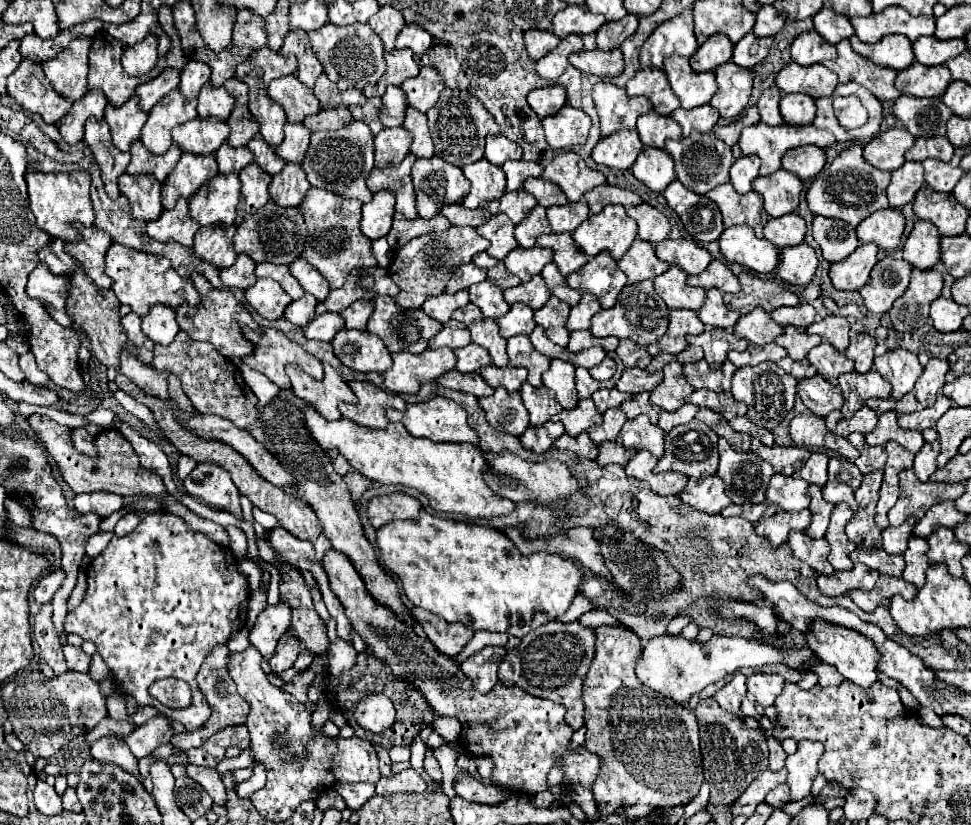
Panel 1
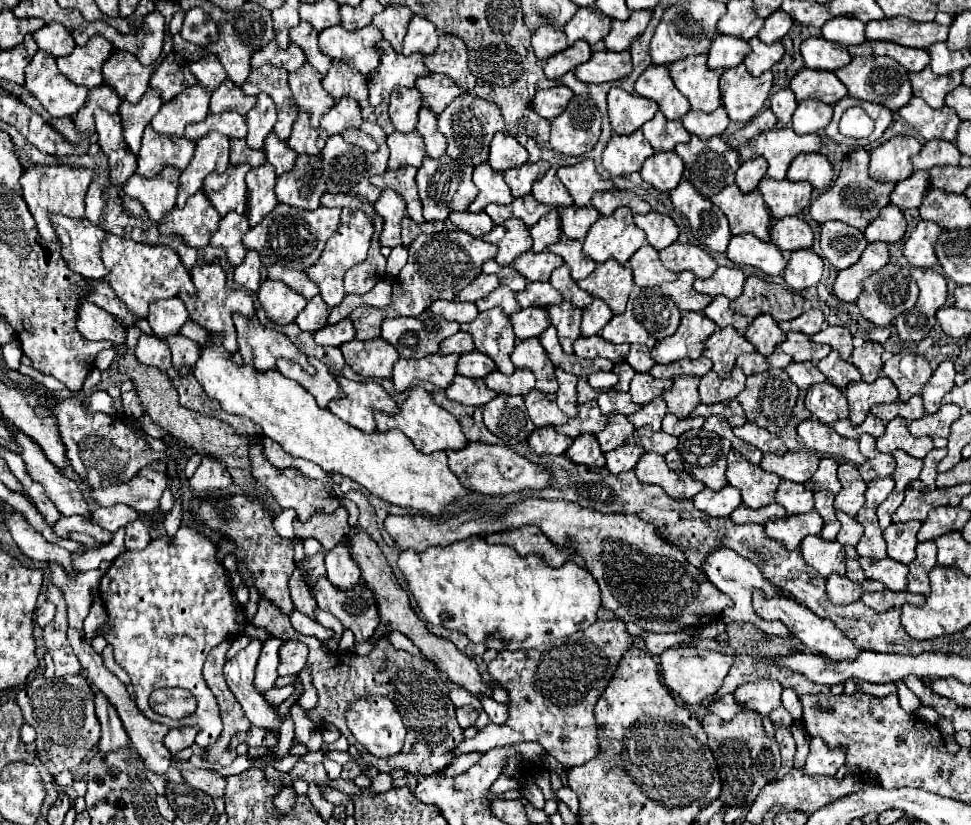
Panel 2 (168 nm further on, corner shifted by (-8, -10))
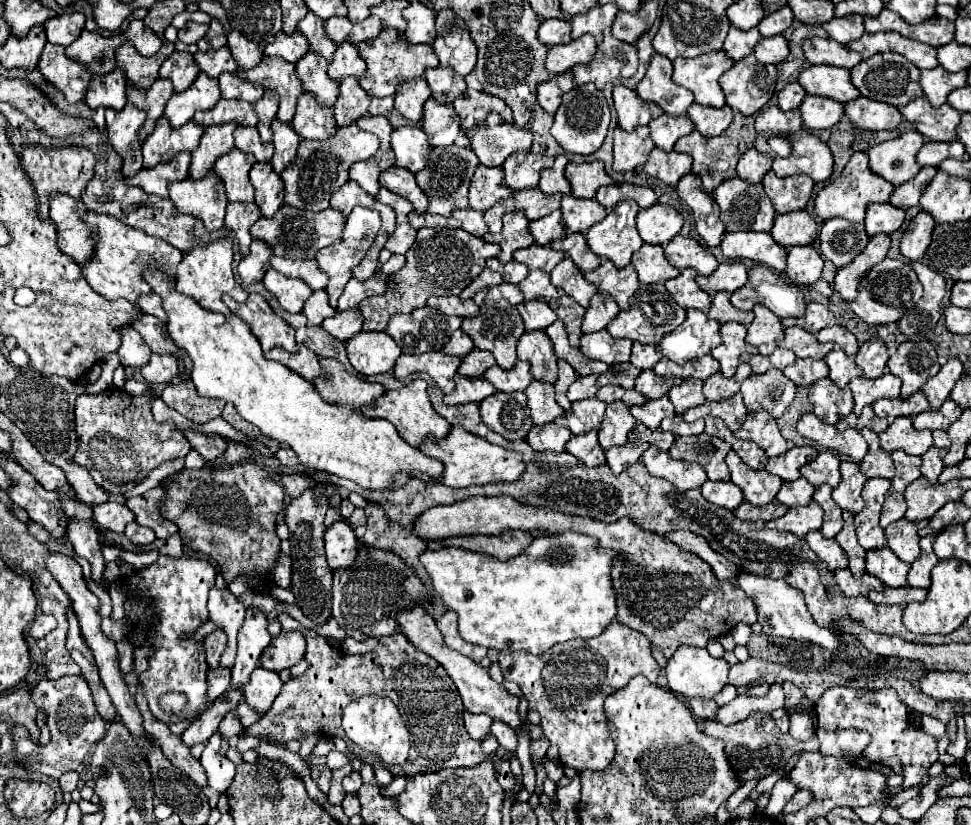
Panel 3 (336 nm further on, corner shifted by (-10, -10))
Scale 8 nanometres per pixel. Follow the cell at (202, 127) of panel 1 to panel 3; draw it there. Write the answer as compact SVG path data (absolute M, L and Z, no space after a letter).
M218 100L218 104L212 110L196 112L194 120L202 126L224 124L224 122L256 126L256 112L254 106L244 100Z

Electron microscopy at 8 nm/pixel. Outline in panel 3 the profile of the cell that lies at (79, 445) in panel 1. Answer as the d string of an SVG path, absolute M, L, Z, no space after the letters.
M108 388L98 394L82 394L76 400L76 434L78 450L74 462L84 466L96 484L100 484L110 494L126 494L136 484L140 484L158 464L186 456L190 452L190 442L172 422L156 422L152 416L152 400L156 398L154 390L148 388L148 394L130 396L120 388Z

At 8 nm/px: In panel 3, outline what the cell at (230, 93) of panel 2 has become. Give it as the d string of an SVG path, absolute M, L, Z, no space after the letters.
M224 72L220 78L220 90L222 90L222 98L238 98L238 100L246 100L246 102L256 102L262 98L264 88L260 84L252 84L240 76L236 76L236 72Z

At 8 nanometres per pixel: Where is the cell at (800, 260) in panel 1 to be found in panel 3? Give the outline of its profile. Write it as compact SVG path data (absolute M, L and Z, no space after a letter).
M794 246L788 252L788 278L798 286L814 284L822 274L824 260L812 246Z

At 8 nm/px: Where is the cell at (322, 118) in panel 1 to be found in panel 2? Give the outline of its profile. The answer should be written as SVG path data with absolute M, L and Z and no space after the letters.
M348 96L338 100L330 108L330 112L324 114L320 120L320 128L326 130L330 136L342 134L342 130L348 130L348 128L360 128L360 124L362 124L360 106L356 100L352 100Z

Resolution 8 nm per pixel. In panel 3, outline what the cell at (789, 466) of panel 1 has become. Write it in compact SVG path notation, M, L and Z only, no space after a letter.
M794 446L786 454L772 456L766 464L766 470L770 474L780 476L784 482L796 480L796 478L800 478L800 472L798 472L800 466L816 460L816 456L818 456L818 452L812 446Z

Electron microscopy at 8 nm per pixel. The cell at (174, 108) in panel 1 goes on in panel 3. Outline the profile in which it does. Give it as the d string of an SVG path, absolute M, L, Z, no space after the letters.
M204 72L192 82L192 86L184 92L176 92L164 110L164 116L170 120L174 128L184 126L198 110L210 110L220 100L218 80L208 78Z

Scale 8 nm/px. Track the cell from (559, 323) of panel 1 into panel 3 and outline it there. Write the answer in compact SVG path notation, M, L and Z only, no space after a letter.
M562 296L560 300L552 300L550 302L550 308L558 314L560 320L564 320L566 330L568 330L568 338L570 338L570 344L574 348L578 348L580 336L582 336L580 324L582 324L582 318L584 318L586 310L576 300L572 300L568 296Z

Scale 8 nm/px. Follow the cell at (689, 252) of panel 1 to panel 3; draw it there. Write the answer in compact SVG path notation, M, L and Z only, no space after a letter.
M674 236L666 246L664 246L666 260L684 270L684 268L694 268L700 276L710 276L718 268L718 260L694 238L690 236Z

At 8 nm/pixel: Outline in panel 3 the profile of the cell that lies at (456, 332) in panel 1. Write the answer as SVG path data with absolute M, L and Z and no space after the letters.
M458 328L456 332L452 332L452 338L450 338L450 342L444 346L444 352L446 354L450 354L450 356L466 356L470 350L474 348L474 342L470 340L470 336L462 330L462 328Z

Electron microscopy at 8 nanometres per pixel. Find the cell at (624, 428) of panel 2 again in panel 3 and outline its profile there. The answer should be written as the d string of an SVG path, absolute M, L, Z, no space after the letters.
M612 402L606 408L606 416L598 430L598 440L604 450L616 444L628 442L628 432L634 428L636 418L630 414L630 408L624 402Z

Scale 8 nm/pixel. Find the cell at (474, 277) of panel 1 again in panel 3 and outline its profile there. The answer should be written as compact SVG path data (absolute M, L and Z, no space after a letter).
M486 268L478 278L474 278L474 280L470 282L470 286L466 286L466 290L460 294L460 298L462 298L462 300L472 298L478 290L482 290L482 288L490 288L490 286L500 284L500 282L502 282L502 276L500 276L498 272L494 272L494 270Z

